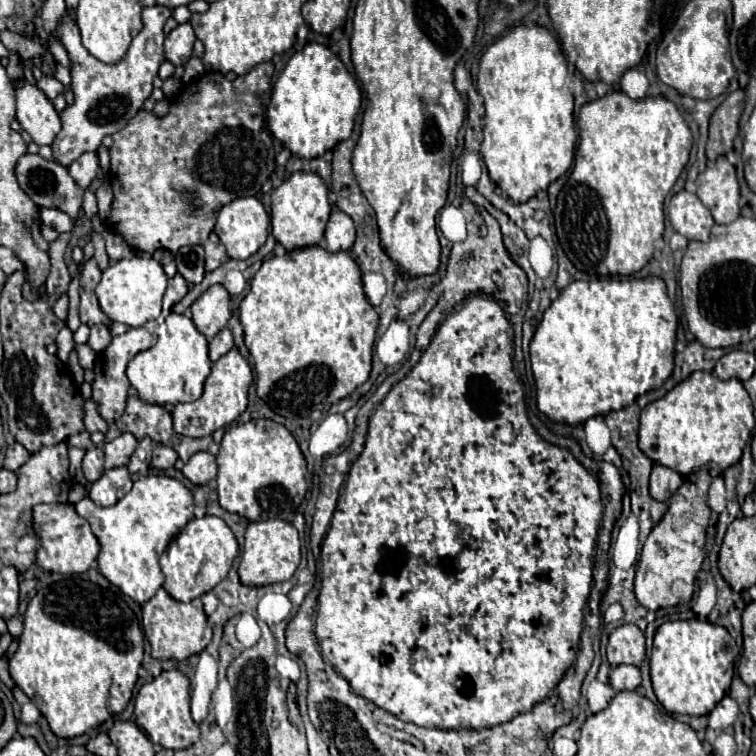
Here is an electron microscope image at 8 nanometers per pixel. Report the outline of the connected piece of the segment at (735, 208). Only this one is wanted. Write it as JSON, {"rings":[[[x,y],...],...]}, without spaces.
{"rings":[[[720,156],[712,166],[700,172],[696,178],[696,186],[698,198],[712,212],[716,224],[730,224],[740,216],[740,190],[736,170],[726,160],[726,156]]]}

